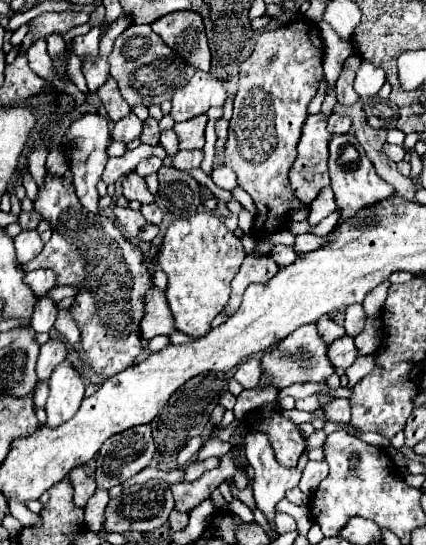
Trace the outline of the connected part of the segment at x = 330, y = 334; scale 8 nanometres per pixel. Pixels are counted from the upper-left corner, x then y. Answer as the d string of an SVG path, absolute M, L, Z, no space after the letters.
M328 315L322 317L322 319L318 319L316 323L318 323L318 331L322 331L322 337L324 337L328 343L332 343L334 339L338 339L338 337L342 337L342 335L346 333L344 327L338 325L334 319L330 319Z

